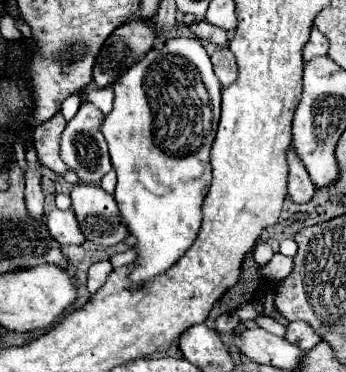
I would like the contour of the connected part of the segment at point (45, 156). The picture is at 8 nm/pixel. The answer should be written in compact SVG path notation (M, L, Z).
M56 113L52 119L38 125L32 135L40 165L54 171L56 175L64 175L68 171L68 167L60 159L60 135L62 135L64 127L66 127L66 121L64 121L62 113Z

